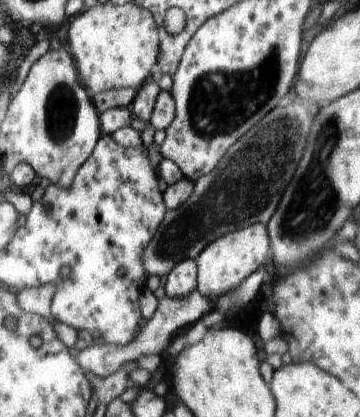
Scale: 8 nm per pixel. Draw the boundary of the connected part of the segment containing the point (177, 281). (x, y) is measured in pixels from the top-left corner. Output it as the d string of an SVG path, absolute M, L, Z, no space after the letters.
M188 258L176 264L174 270L166 275L165 294L168 298L186 298L197 289L196 260Z

